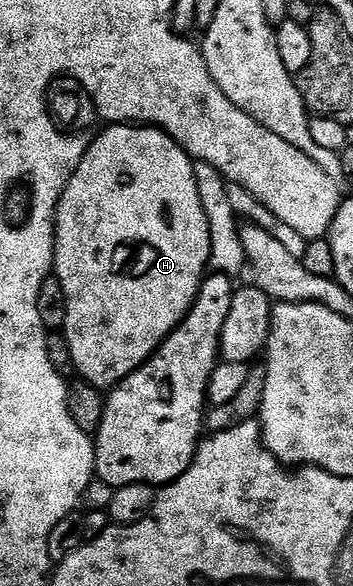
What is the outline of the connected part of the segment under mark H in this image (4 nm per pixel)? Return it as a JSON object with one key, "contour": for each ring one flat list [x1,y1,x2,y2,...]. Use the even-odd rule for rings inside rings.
{"contour":[[139,123,109,124,105,129,105,133,91,138,88,150,84,152,80,165,72,170,72,177,56,208,54,277,60,280,60,289,64,292,64,337,68,340,68,353,80,372,77,374,94,388,111,391,136,369,141,369,192,310,200,285,210,269,210,223,202,207,193,158,188,156,187,151,175,139,159,127]]}

